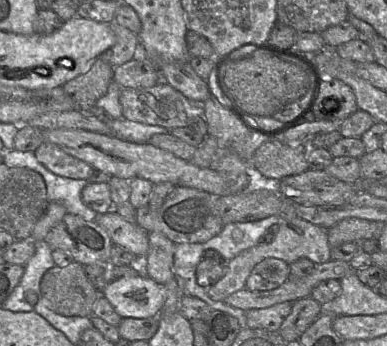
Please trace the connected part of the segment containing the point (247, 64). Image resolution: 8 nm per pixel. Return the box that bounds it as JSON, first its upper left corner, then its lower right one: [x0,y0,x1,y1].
[220,51,316,117]

